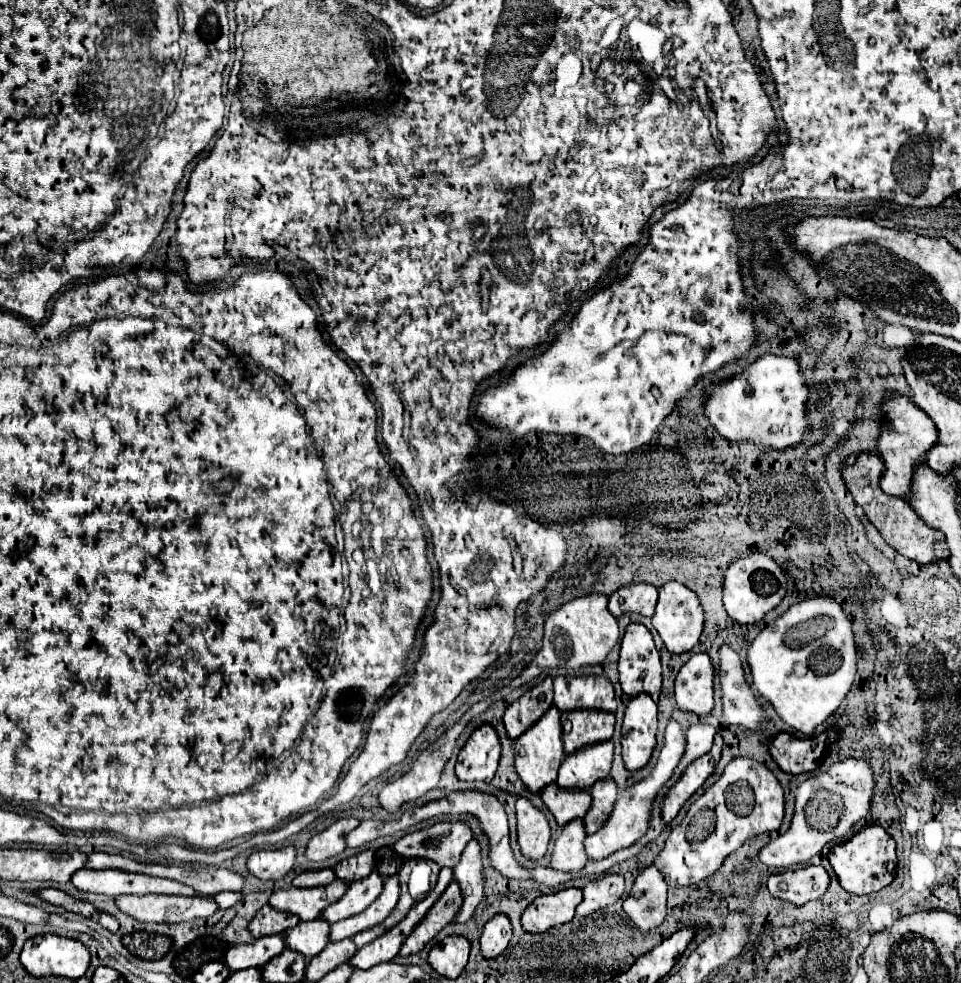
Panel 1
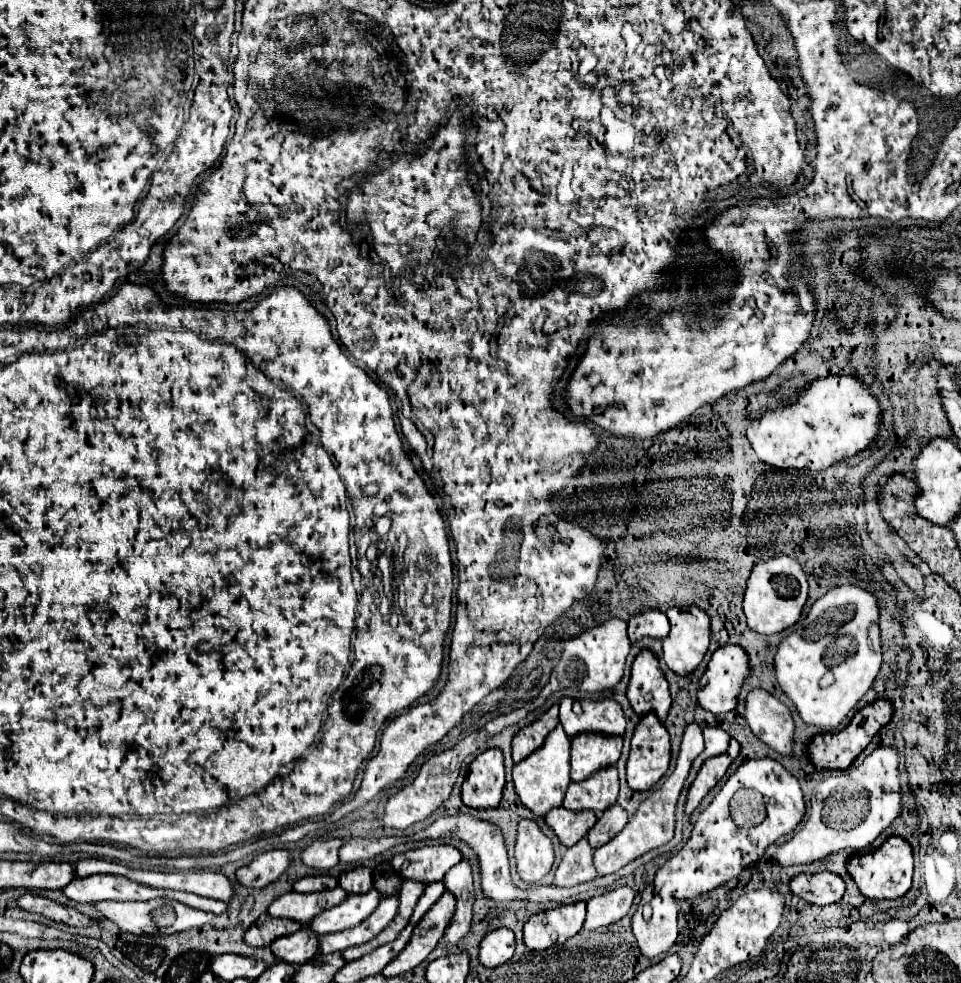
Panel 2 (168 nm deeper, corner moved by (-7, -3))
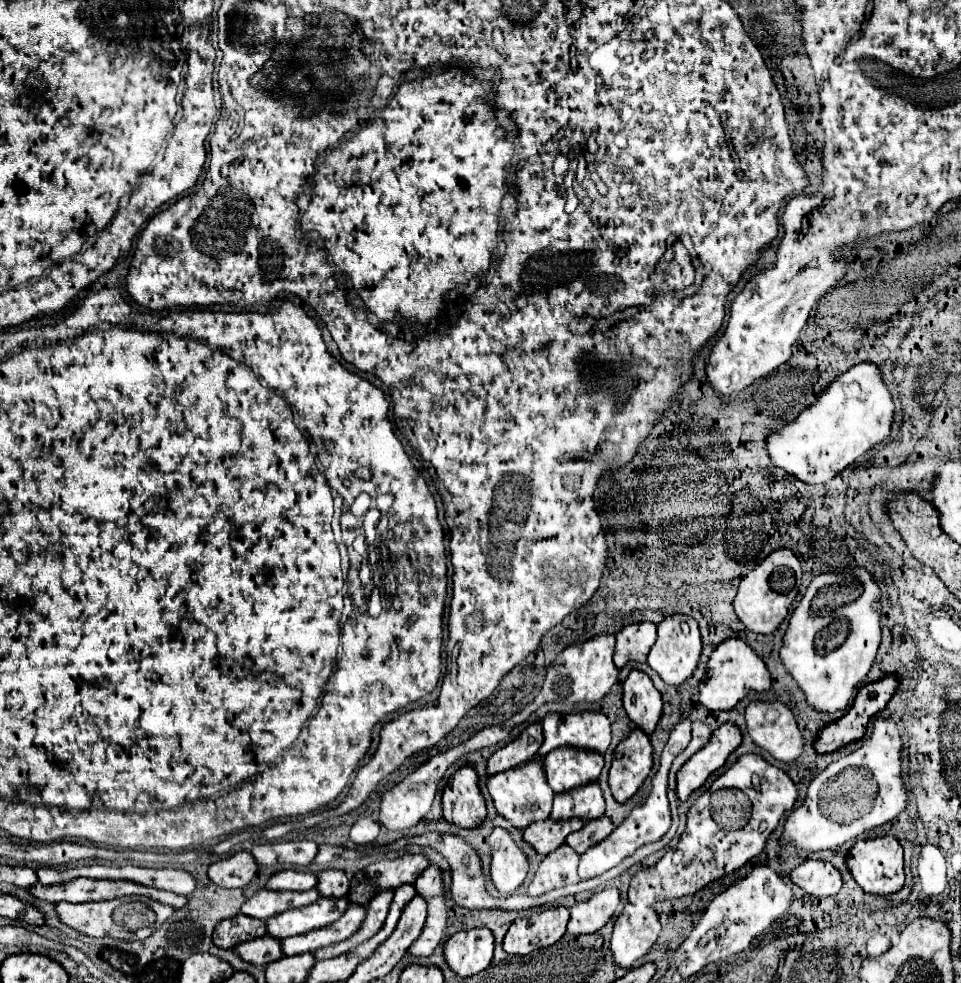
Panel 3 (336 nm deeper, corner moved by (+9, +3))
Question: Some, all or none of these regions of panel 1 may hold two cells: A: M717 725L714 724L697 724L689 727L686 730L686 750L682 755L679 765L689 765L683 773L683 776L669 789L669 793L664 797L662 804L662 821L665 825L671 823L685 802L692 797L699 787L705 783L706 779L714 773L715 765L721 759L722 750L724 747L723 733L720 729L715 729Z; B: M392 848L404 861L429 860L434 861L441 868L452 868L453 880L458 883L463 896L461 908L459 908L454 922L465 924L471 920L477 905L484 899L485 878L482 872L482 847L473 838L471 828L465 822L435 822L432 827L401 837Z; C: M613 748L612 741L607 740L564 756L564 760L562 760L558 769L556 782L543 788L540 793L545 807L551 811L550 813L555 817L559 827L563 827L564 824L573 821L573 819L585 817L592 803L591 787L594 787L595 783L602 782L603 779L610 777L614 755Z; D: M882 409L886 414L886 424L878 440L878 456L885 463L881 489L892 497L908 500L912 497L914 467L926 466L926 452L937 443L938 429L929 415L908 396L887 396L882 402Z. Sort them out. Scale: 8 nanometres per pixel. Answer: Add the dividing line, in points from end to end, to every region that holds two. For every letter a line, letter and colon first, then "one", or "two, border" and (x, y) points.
A: two, border (719, 731), (713, 737), (712, 746), (708, 752), (696, 758), (689, 765)
B: two, border (474, 838), (464, 847), (458, 861), (451, 867)
C: two, border (556, 781), (559, 786), (565, 788), (589, 790)
D: one

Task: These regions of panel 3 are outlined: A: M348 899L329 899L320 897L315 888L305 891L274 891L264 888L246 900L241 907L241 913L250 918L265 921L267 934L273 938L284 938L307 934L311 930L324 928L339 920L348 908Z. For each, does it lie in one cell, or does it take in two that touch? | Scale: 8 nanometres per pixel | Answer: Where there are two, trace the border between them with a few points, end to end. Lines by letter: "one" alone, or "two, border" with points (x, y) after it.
A: two, border (319, 897), (307, 905), (293, 907), (271, 915), (265, 921)

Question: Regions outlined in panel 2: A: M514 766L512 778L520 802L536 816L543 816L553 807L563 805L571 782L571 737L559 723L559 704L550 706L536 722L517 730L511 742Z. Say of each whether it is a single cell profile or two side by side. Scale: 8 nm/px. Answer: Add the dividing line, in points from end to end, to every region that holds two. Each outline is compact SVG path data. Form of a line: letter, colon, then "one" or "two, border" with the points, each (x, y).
A: two, border (559, 723), (535, 749), (515, 763)

